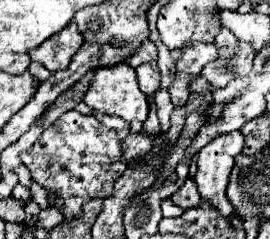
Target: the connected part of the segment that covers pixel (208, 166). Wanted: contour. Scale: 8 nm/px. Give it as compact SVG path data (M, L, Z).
M236 130L224 136L216 136L198 152L198 172L194 180L198 184L200 196L204 200L210 200L222 216L230 216L234 212L232 204L226 198L226 186L232 164L242 152L242 148L244 134Z

